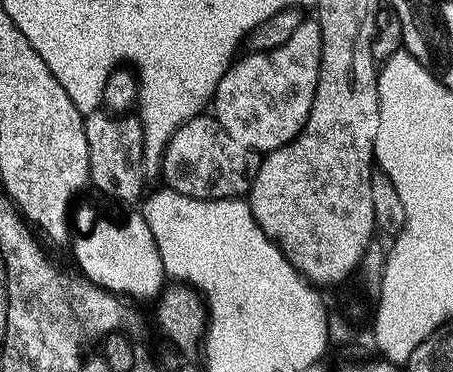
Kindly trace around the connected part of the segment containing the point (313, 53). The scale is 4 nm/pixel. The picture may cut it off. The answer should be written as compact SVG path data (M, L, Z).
M315 19L304 20L285 47L272 53L251 53L244 61L236 60L213 98L213 113L220 127L237 143L263 155L290 145L307 125L322 62L323 27Z

